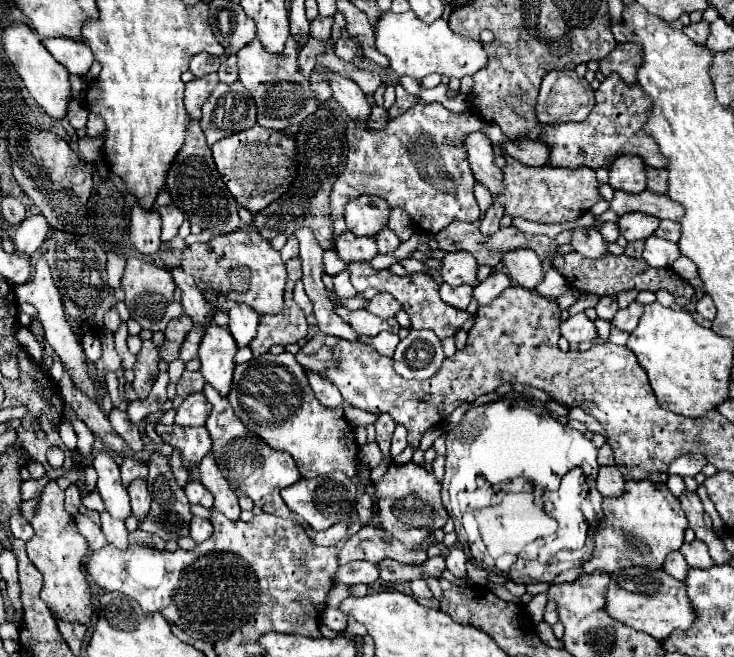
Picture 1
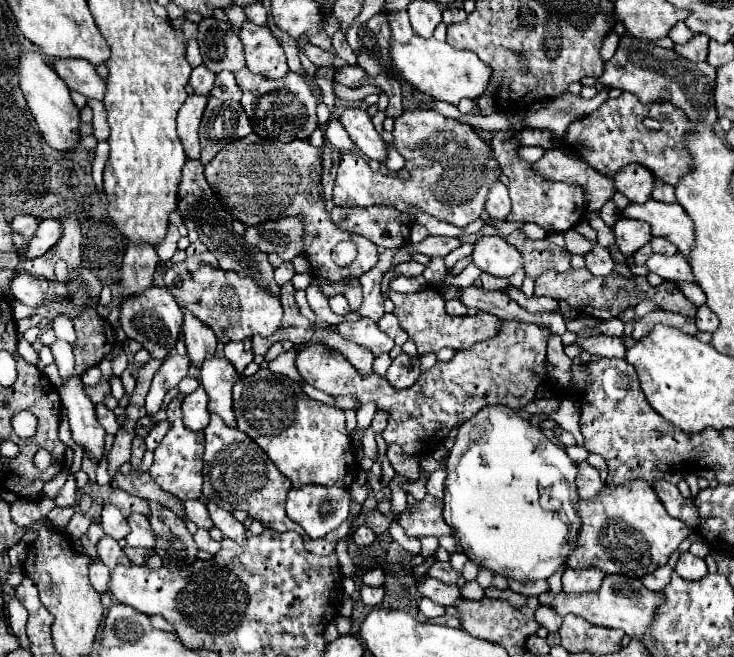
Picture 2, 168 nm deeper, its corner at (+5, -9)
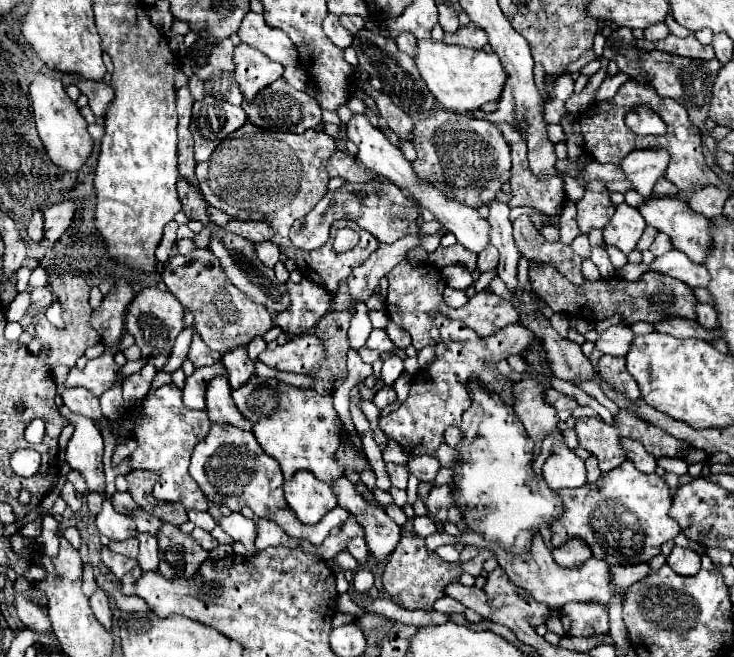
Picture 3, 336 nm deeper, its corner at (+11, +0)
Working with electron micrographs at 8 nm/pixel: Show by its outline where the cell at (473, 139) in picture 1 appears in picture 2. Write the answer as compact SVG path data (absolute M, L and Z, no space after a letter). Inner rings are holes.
M495 182L495 186L489 192L487 198L487 212L493 220L507 220L509 212L511 212L511 200L509 200L509 192L505 188L503 182Z

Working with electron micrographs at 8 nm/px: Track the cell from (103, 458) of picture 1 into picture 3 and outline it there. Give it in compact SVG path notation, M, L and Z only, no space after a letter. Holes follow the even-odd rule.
M103 505L103 509L97 515L97 529L101 535L107 535L109 539L125 541L129 537L135 537L135 527L133 519L127 515L121 515L113 509L113 505Z

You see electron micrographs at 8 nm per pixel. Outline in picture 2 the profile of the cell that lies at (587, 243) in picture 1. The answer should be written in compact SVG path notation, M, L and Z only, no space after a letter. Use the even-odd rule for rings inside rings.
M595 246L591 252L585 254L585 264L587 264L587 270L595 276L609 276L615 266L609 250L601 246Z

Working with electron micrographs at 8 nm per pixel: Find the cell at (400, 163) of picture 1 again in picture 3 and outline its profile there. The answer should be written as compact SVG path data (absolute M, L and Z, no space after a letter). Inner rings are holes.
M445 109L433 111L413 127L411 143L417 151L417 159L413 161L415 175L427 179L427 183L433 183L443 195L449 195L449 199L457 199L467 207L485 205L509 179L511 149L501 131L487 121L473 119L471 115Z

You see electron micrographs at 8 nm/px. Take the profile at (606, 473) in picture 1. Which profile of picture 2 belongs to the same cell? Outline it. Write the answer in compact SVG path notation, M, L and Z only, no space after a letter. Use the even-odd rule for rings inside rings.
M581 462L577 468L579 468L579 472L575 478L575 486L577 486L579 498L597 496L599 490L603 488L603 482L599 480L599 472L593 466L589 466L587 462Z

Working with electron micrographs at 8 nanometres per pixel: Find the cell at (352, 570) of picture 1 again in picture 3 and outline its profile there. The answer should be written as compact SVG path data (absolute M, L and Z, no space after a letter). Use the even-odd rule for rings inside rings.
M361 567L361 569L355 573L355 577L353 577L353 587L355 587L355 591L359 591L359 593L367 591L369 587L373 587L373 573Z

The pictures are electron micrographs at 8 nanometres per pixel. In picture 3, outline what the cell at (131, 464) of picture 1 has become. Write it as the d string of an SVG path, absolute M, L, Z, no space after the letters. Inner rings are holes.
M141 507L135 509L135 511L131 511L129 517L135 521L137 531L143 531L143 533L151 533L151 535L155 535L157 529L161 527L161 521L159 521L155 515L149 515L147 511L143 511Z

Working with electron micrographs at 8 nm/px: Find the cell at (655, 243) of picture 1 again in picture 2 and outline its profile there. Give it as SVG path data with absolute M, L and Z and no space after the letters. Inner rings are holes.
M653 254L647 260L647 266L649 266L649 272L659 274L663 280L671 280L671 282L695 282L691 266L689 266L687 258L681 256L681 254L675 254L675 256Z

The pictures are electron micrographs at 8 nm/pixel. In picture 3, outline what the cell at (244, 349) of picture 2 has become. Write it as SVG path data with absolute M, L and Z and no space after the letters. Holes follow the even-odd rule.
M237 347L237 351L229 351L229 355L223 355L221 363L229 373L229 383L233 389L241 387L255 373L253 361L249 359L245 347Z

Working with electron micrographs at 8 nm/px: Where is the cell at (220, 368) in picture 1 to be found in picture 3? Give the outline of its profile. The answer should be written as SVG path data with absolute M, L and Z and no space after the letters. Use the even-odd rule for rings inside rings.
M217 375L209 381L205 401L207 401L207 415L211 421L223 421L223 423L231 423L239 429L251 431L251 423L237 411L233 399L231 399L231 387L229 387L229 381L225 375Z

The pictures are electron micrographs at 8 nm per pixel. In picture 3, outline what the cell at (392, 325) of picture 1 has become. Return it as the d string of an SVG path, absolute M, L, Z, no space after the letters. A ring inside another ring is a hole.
M373 329L371 335L369 335L369 339L367 339L367 343L365 343L365 347L367 349L375 349L379 353L395 349L395 345L391 343L391 339L387 337L387 333L383 329Z

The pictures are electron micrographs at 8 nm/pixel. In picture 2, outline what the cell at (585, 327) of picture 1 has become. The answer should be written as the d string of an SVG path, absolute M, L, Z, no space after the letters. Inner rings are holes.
M591 336L585 340L577 340L579 346L583 346L589 354L599 358L625 358L625 342L619 336Z

